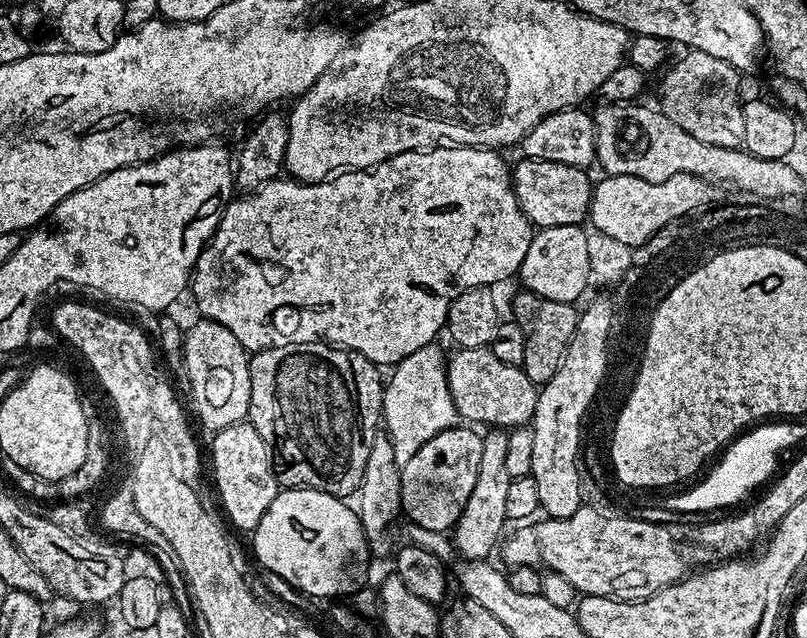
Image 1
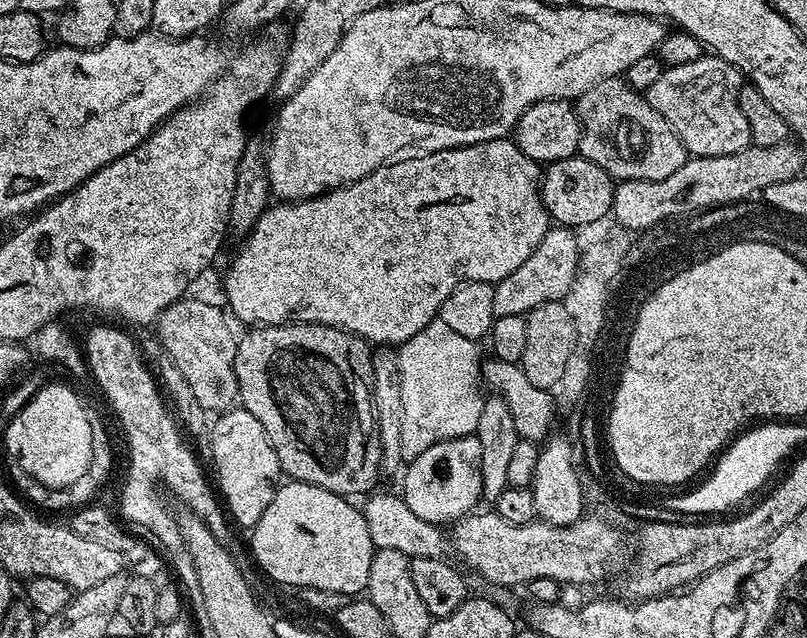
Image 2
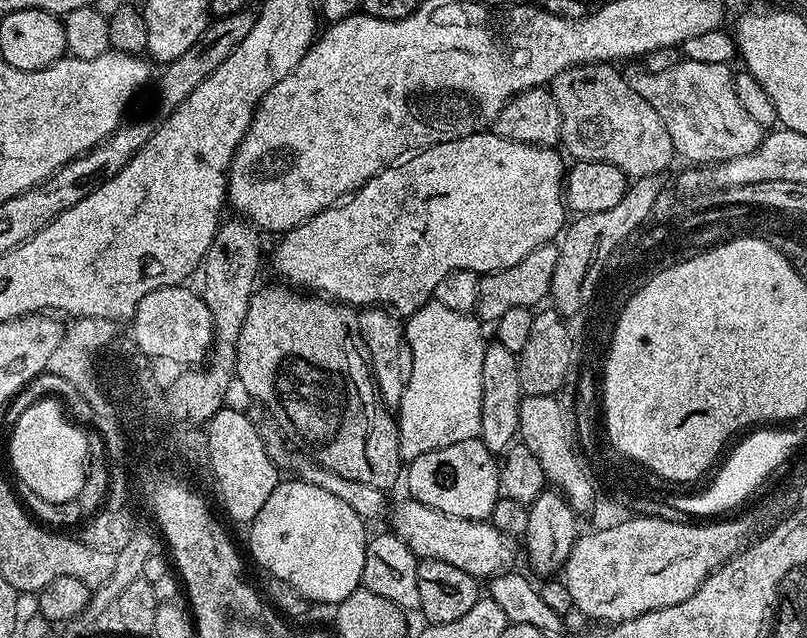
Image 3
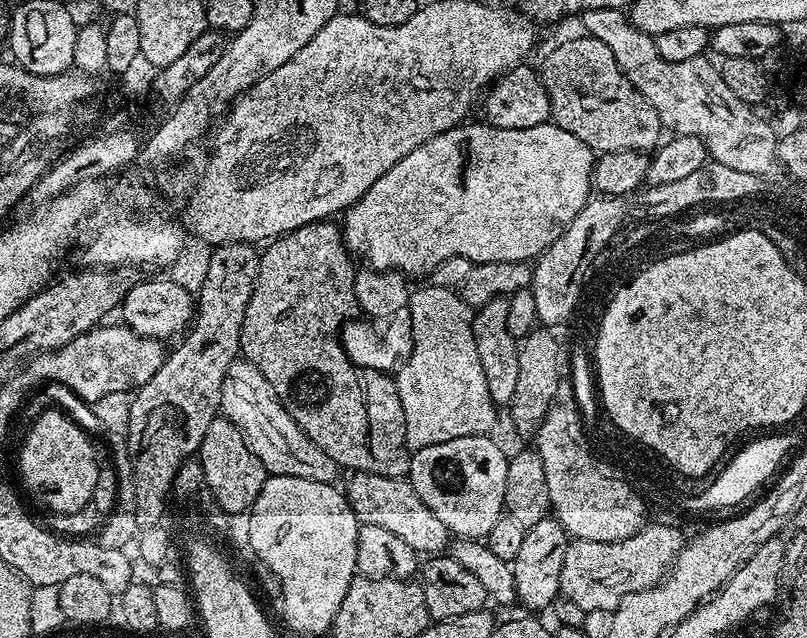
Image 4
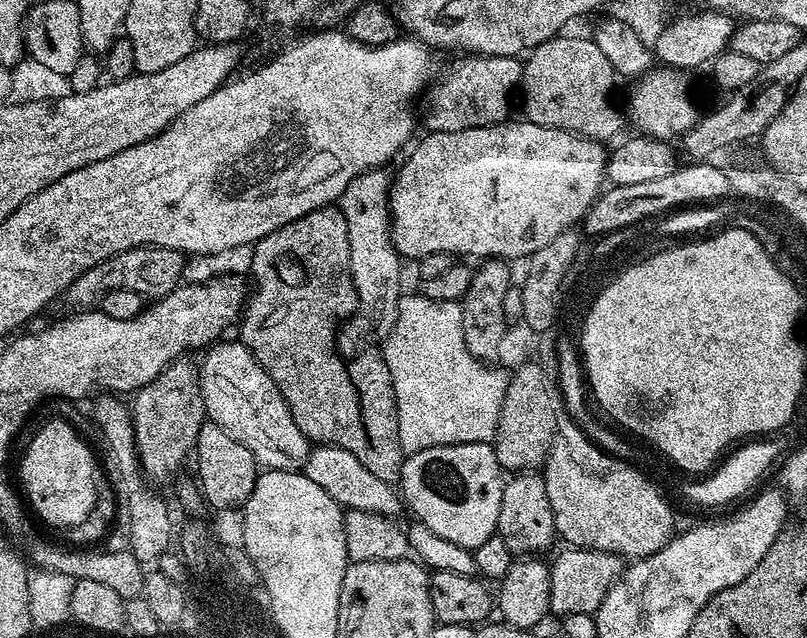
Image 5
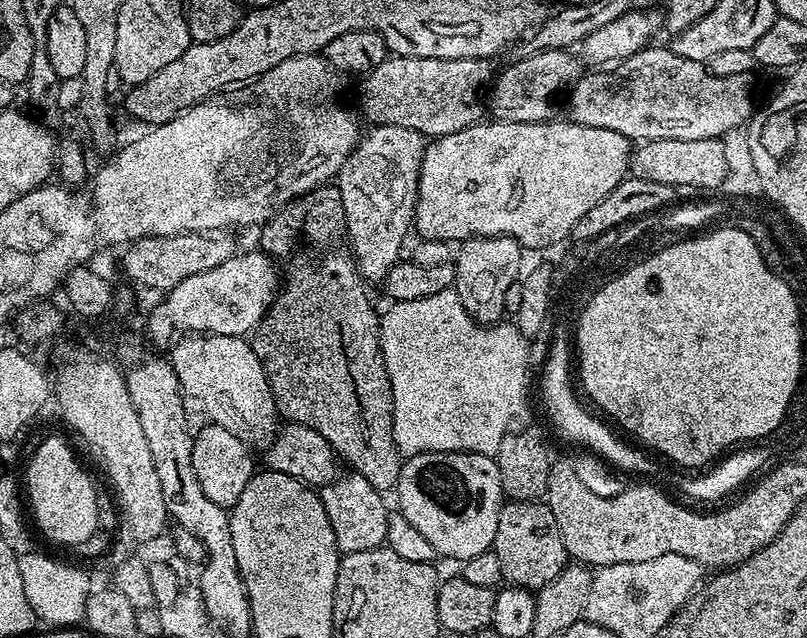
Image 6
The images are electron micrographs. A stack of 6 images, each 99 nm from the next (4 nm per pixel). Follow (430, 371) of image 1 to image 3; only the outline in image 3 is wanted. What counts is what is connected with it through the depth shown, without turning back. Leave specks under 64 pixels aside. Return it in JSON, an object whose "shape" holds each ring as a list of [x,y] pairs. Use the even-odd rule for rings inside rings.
{"shape":[[[434,298],[407,317],[404,338],[412,373],[398,409],[400,450],[404,462],[414,461],[430,450],[442,450],[442,446],[454,446],[454,442],[479,437],[482,426],[482,358],[486,347],[480,327],[481,321],[475,315],[450,310],[450,306],[442,306],[442,302]]]}

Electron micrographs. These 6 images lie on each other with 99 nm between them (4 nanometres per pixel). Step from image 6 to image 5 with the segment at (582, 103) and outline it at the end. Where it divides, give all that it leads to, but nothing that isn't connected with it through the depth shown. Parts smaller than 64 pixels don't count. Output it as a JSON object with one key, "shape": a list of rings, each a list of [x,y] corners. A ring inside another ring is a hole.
{"shape":[[[656,66],[644,73],[635,81],[636,84],[628,92],[628,114],[626,116],[632,119],[632,124],[637,133],[652,136],[655,140],[671,141],[672,136],[676,138],[683,137],[685,132],[691,130],[698,119],[698,111],[696,112],[696,104],[692,101],[692,92],[688,89],[688,80],[683,71],[667,66]]]}

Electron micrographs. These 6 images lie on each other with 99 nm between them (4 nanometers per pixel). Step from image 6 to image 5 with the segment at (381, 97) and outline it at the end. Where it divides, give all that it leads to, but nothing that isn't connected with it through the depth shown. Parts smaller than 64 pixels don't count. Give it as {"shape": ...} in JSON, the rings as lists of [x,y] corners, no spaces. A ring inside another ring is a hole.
{"shape":[[[464,54],[459,57],[436,81],[432,84],[432,89],[428,92],[428,109],[424,112],[424,120],[428,123],[426,126],[428,132],[461,132],[462,130],[470,130],[471,128],[489,128],[492,124],[503,124],[509,119],[508,116],[508,99],[512,96],[512,91],[517,91],[520,83],[521,61],[514,56],[482,56],[479,54]]]}

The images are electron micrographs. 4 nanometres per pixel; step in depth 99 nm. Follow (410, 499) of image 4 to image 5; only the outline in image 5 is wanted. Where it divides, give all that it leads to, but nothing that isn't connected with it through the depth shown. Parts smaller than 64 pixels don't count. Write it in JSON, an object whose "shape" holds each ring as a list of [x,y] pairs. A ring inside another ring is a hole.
{"shape":[[[333,444],[315,445],[305,458],[302,471],[306,478],[310,478],[310,482],[318,482],[318,486],[322,486],[322,490],[326,490],[326,494],[330,494],[330,498],[334,498],[334,502],[338,502],[345,510],[353,508],[395,517],[396,511],[402,508],[401,493],[393,485],[382,482],[380,478],[370,474],[370,470],[366,470],[366,466],[362,462],[358,462],[358,458],[354,458],[354,454],[350,454],[350,450],[342,450]]]}

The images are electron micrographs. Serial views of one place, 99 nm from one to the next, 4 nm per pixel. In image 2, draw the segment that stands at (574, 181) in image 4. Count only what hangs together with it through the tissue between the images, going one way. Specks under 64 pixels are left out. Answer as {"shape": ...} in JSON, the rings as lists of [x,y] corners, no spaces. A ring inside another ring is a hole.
{"shape":[[[505,138],[503,140],[491,140],[490,142],[482,142],[481,144],[466,144],[462,148],[447,148],[441,152],[425,152],[423,154],[412,154],[407,158],[397,159],[395,162],[389,162],[383,168],[376,168],[368,176],[356,180],[352,184],[345,184],[342,188],[334,188],[323,192],[320,196],[312,196],[309,200],[298,200],[295,202],[276,202],[269,206],[268,209],[258,218],[258,222],[254,222],[254,226],[243,237],[244,240],[240,244],[240,249],[236,252],[236,257],[232,260],[232,265],[228,268],[228,277],[224,280],[224,296],[228,299],[228,304],[232,307],[231,315],[244,323],[244,326],[263,326],[265,324],[325,324],[331,328],[341,328],[347,332],[352,332],[355,336],[360,336],[363,340],[367,340],[372,346],[399,346],[405,344],[410,338],[414,338],[414,334],[418,334],[418,330],[426,327],[430,321],[437,319],[440,314],[442,302],[446,302],[446,298],[455,288],[464,280],[473,280],[474,282],[486,282],[495,286],[499,280],[506,278],[506,274],[514,274],[514,270],[518,270],[518,266],[522,266],[522,262],[526,262],[526,258],[530,258],[530,254],[534,254],[534,250],[538,246],[538,242],[542,242],[542,238],[547,234],[550,227],[550,217],[544,208],[544,203],[540,197],[540,182],[542,179],[542,168],[537,161],[531,160],[529,156],[525,156],[524,151],[520,149],[515,139]]]}

